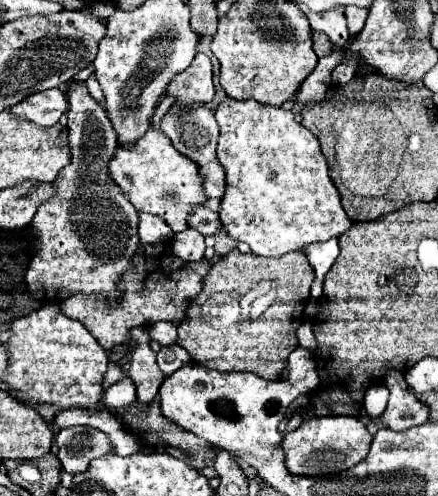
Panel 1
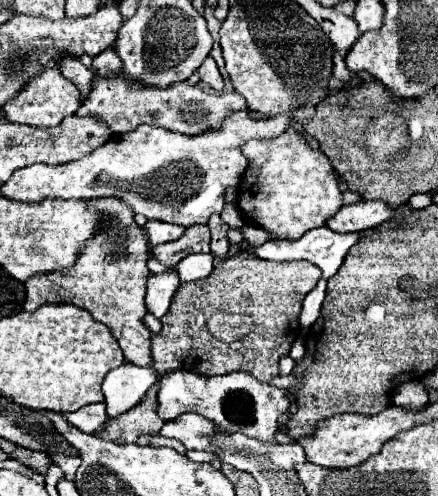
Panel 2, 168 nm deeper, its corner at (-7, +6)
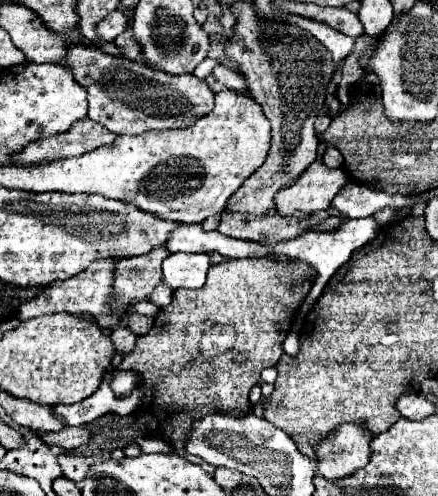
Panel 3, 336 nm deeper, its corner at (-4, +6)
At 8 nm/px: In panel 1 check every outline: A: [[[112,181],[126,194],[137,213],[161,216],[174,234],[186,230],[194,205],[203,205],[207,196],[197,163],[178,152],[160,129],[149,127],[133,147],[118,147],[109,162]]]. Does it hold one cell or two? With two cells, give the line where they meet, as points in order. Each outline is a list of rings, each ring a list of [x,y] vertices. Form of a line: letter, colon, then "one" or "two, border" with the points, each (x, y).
A: one

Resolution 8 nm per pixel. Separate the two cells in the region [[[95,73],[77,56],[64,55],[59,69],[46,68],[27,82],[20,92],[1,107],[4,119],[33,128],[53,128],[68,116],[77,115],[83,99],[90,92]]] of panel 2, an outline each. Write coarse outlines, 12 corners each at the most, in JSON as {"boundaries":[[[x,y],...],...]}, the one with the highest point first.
{"boundaries":[[[64,55],[61,74],[85,98],[92,88],[93,70],[77,56]],[[46,68],[1,107],[4,119],[53,128],[83,96]]]}

